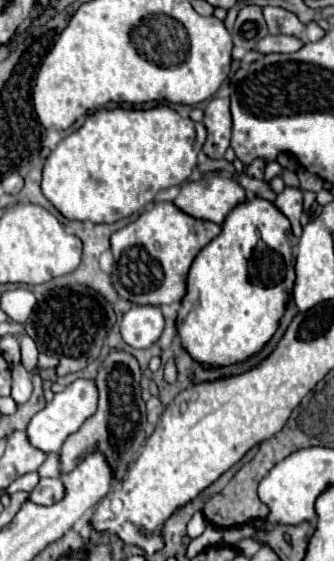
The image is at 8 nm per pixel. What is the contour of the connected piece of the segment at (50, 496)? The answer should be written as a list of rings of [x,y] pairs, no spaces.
[[[41,478],[35,490],[31,492],[31,502],[41,506],[51,506],[63,498],[63,482],[61,478]]]

